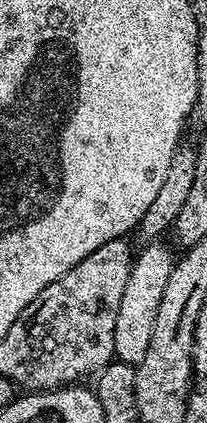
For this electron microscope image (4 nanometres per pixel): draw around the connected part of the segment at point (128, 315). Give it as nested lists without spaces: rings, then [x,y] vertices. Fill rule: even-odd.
[[[147,243],[143,250],[134,254],[131,263],[131,274],[125,283],[125,295],[119,300],[117,311],[117,327],[113,327],[113,343],[115,357],[126,365],[138,367],[141,359],[145,359],[145,351],[149,351],[149,338],[153,336],[153,319],[157,319],[157,307],[161,307],[161,295],[165,295],[165,283],[169,283],[169,275],[173,264],[173,256],[163,243]]]

